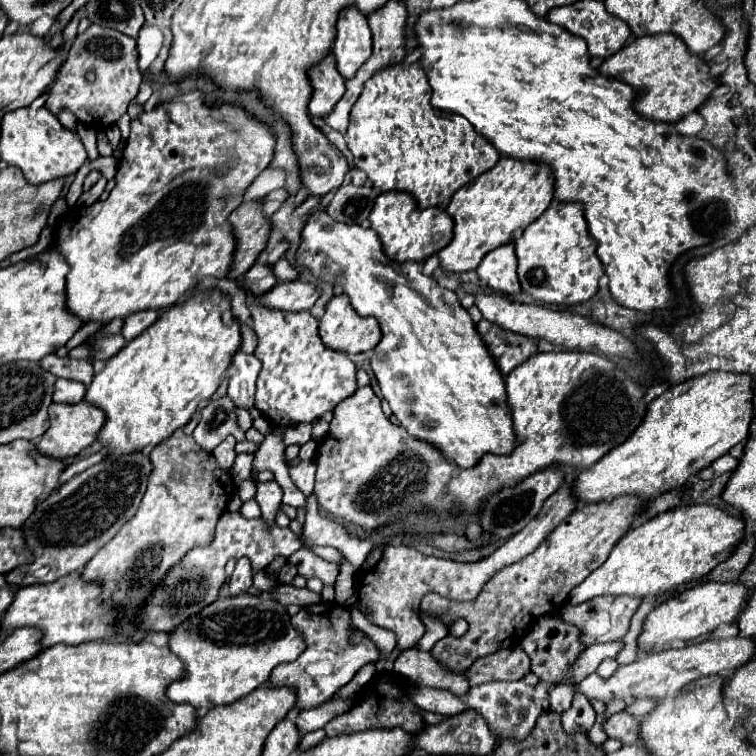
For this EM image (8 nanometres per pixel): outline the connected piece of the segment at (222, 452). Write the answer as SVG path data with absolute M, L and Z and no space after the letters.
M228 436L212 451L213 457L221 468L229 470L233 465L237 455L235 452L236 443L237 441L233 436Z

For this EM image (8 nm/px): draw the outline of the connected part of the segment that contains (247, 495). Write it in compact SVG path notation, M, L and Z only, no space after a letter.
M246 480L237 484L237 495L242 502L246 502L253 498L256 494L256 484L253 481Z

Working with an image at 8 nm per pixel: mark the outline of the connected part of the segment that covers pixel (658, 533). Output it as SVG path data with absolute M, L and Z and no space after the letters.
M688 505L670 509L666 513L660 513L646 523L630 529L612 549L606 563L598 567L594 573L590 573L578 587L570 593L570 605L580 605L584 601L590 601L600 595L630 595L638 599L646 597L658 597L662 593L668 593L676 589L678 585L686 585L688 581L700 579L706 573L710 573L718 563L726 561L734 549L734 545L742 539L744 523L742 519L736 519L732 515L726 515L724 511L710 507L710 505Z

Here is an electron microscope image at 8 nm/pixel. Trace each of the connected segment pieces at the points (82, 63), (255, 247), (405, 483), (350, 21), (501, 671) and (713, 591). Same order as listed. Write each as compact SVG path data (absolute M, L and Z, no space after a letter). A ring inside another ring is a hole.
M90 25L84 33L76 35L60 73L48 89L50 97L46 107L54 115L68 109L80 123L92 127L94 131L106 131L126 113L130 101L138 93L140 83L142 73L138 71L136 41L124 33L116 33L114 29ZM88 71L94 73L94 81L88 81Z
M244 201L238 209L230 213L228 221L232 225L232 233L236 239L236 249L228 271L228 279L236 281L256 263L258 253L266 247L270 235L270 223L262 213L260 201Z
M584 351L534 353L506 377L506 395L518 445L510 455L484 455L474 465L474 469L462 469L450 463L432 443L408 435L402 425L394 425L382 413L380 399L374 395L370 385L356 389L354 395L346 397L334 407L328 435L320 441L314 455L314 497L318 505L322 505L326 513L348 521L366 533L374 533L388 527L390 523L396 523L396 515L410 515L418 511L426 511L438 519L470 517L478 513L482 501L506 487L516 487L520 481L524 481L524 477L530 477L540 469L558 465L564 469L582 471L592 467L612 447L624 443L624 439L640 425L646 413L642 389L624 371L620 371L614 361Z
M346 7L338 17L338 35L332 47L338 73L344 79L352 79L356 71L366 63L372 49L372 33L366 17L356 7Z
M514 647L476 659L464 671L464 675L470 681L470 685L476 687L492 681L518 681L528 671L530 671L530 657L522 647Z
M702 583L694 589L684 591L680 597L666 601L664 605L658 605L642 625L642 633L638 635L638 651L656 653L670 649L672 643L686 643L696 639L698 635L704 635L708 631L714 631L720 623L734 621L736 613L740 611L742 603L746 599L746 587L740 583Z

